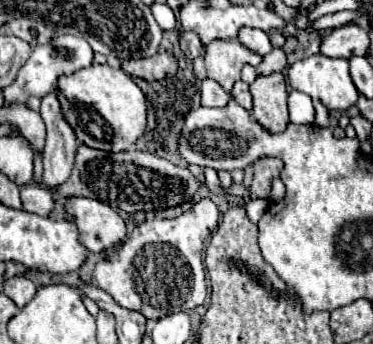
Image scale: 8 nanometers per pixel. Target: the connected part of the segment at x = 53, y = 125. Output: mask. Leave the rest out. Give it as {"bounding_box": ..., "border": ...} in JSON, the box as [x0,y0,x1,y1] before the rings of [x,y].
{"bounding_box":[39,90,77,188],"border":[[[53,90],[41,98],[39,114],[47,126],[47,140],[43,150],[43,184],[53,188],[63,184],[71,174],[77,152],[77,136],[63,116],[59,90]]]}

